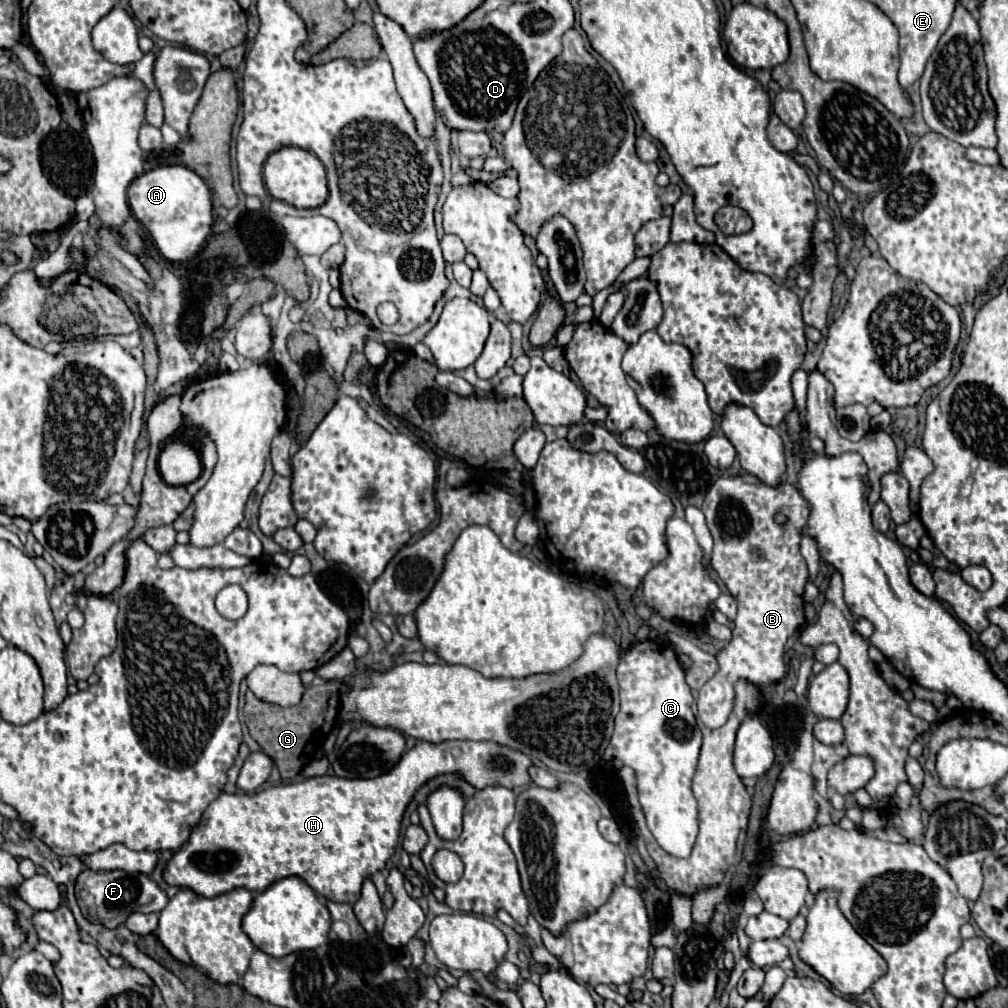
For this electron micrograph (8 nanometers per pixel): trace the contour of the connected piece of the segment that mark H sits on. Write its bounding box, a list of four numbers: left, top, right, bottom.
[165,741,531,903]

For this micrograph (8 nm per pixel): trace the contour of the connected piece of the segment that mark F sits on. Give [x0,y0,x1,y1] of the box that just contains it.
[77,871,167,929]

